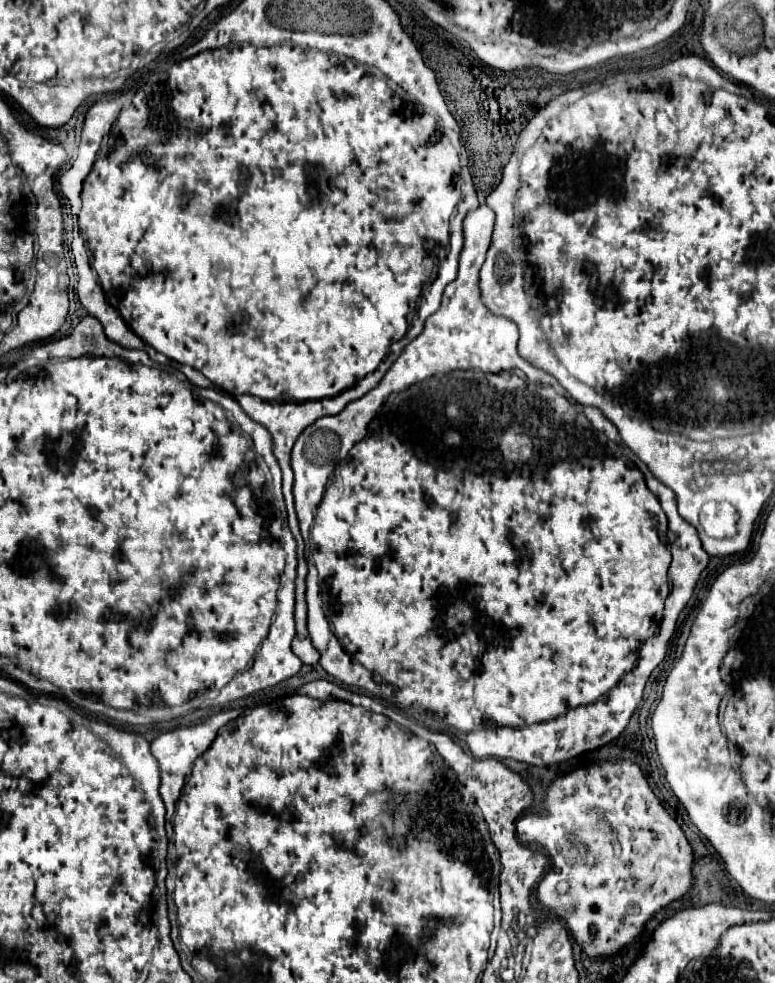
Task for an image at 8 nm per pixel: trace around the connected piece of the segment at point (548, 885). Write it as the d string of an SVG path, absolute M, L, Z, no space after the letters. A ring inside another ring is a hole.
M632 760L596 762L556 778L546 792L544 812L520 816L516 820L516 832L522 844L534 842L550 856L550 870L538 884L538 900L548 912L568 922L572 936L592 958L612 956L634 942L652 918L652 912L684 896L692 886L692 848ZM562 880L568 882L566 894L558 894L556 890ZM590 926L596 926L598 934L592 936Z

